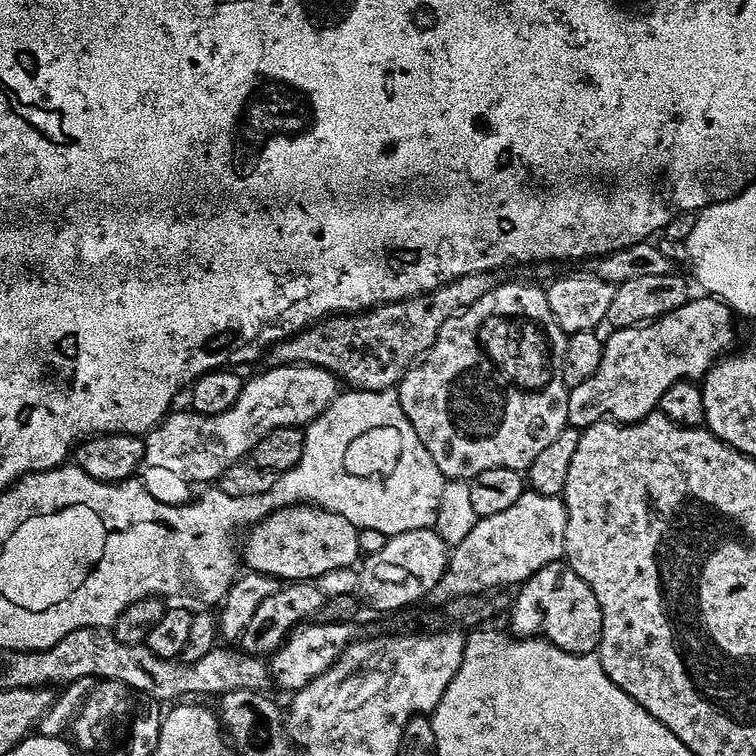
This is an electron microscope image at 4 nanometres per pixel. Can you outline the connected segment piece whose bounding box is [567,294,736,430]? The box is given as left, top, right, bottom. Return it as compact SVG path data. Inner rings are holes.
M700 294L700 297L689 298L684 304L678 306L672 312L667 312L664 315L655 317L649 322L635 325L628 328L617 328L610 332L610 336L606 336L602 345L602 354L600 364L597 367L596 372L576 384L568 395L567 402L567 416L568 422L571 427L575 426L578 430L583 430L592 424L596 424L601 418L611 417L617 423L636 423L646 416L650 416L653 413L653 409L656 404L661 400L662 396L669 390L669 392L675 387L675 384L679 380L691 380L693 382L699 381L704 377L709 370L712 369L713 364L716 363L718 357L721 354L727 353L729 349L733 347L732 339L735 338L736 332L732 329L732 319L734 319L734 313L731 308L721 299L711 294Z

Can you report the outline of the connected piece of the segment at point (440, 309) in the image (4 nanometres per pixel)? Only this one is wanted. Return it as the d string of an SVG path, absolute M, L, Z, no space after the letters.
M469 274L458 276L447 281L443 286L428 292L409 296L405 300L390 300L377 304L374 308L353 312L351 314L333 314L311 326L299 331L295 336L279 341L271 349L273 365L289 362L317 364L320 368L330 370L341 381L353 389L363 389L366 392L378 392L399 385L406 370L423 356L428 347L438 338L438 330L446 318L455 316L461 308L470 306L482 294L489 292L494 286L488 274Z

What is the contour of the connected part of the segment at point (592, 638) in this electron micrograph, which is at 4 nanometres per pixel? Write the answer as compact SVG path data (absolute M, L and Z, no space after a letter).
M563 559L550 561L542 566L542 612L528 612L528 630L544 630L543 639L549 640L563 652L595 653L600 647L602 610L594 590L574 574Z

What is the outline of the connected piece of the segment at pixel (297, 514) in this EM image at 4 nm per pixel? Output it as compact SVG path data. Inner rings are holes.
M314 503L284 507L284 582L315 581L327 571L353 567L361 555L359 535L361 533L344 520L342 514Z

